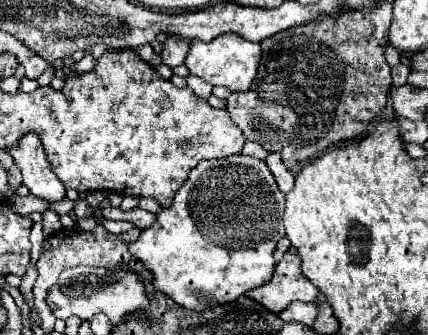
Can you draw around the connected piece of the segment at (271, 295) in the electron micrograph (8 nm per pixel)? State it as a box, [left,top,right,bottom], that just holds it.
[246,252,320,314]

